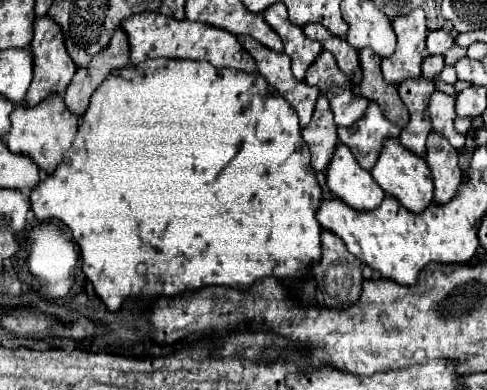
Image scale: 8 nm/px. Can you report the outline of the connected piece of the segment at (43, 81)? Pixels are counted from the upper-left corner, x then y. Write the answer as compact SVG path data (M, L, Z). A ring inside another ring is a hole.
M39 16L35 18L35 36L31 40L31 50L33 50L33 64L35 64L35 76L33 76L33 82L27 90L27 96L25 96L25 104L27 106L35 106L39 104L45 96L49 96L51 92L57 92L57 94L63 94L65 88L69 86L69 80L73 78L75 74L75 62L71 60L71 56L67 54L67 48L65 48L65 38L63 38L63 30L53 22L51 16Z

